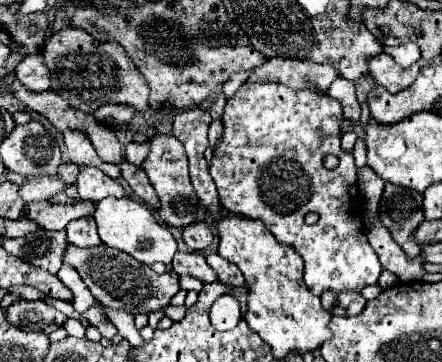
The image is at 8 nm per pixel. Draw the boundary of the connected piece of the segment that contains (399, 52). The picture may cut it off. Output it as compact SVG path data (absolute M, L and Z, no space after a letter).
M404 43L398 47L384 47L384 53L390 53L394 57L394 61L400 63L404 69L420 59L420 47L416 43Z

